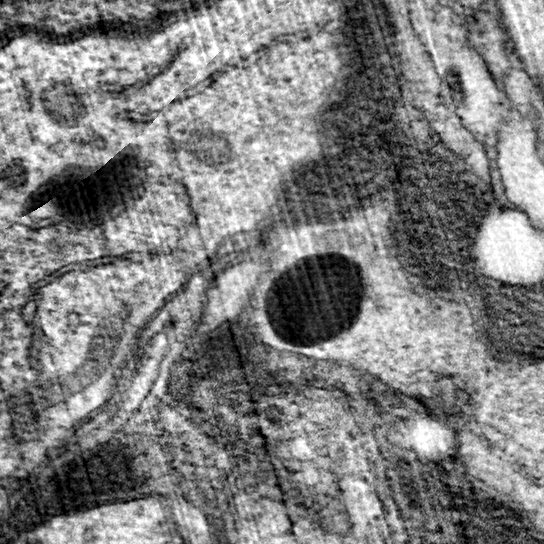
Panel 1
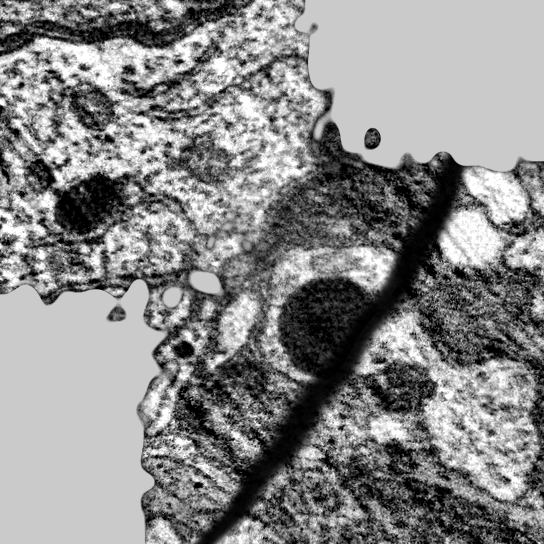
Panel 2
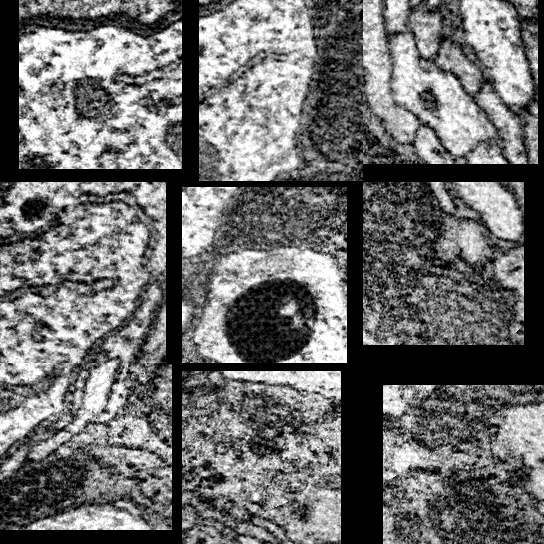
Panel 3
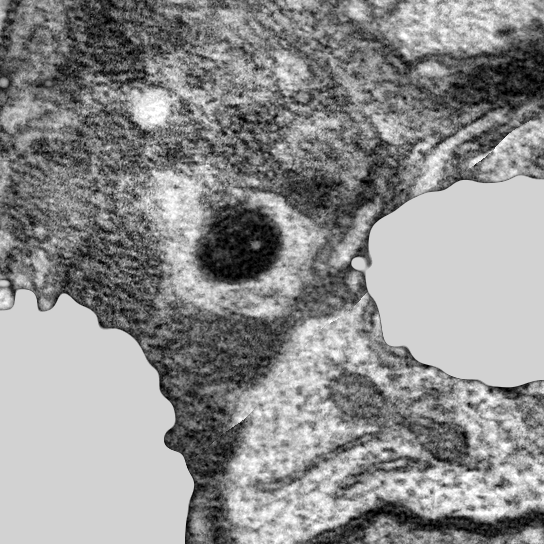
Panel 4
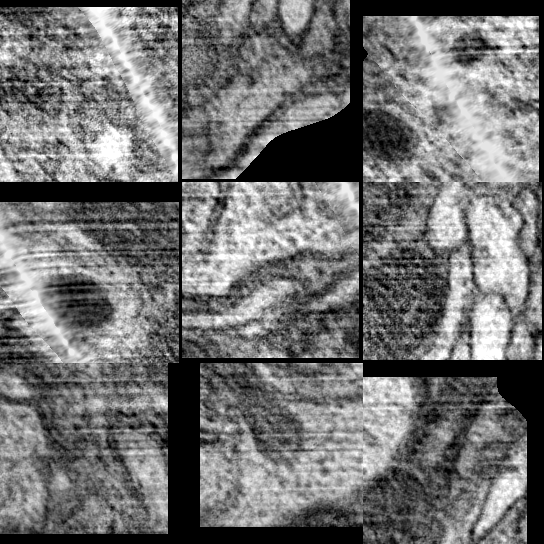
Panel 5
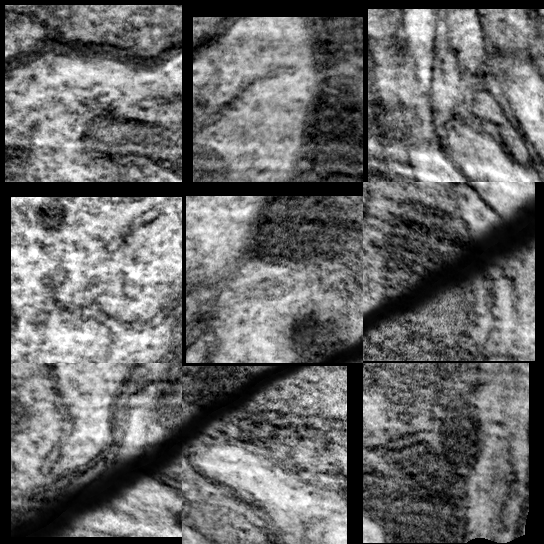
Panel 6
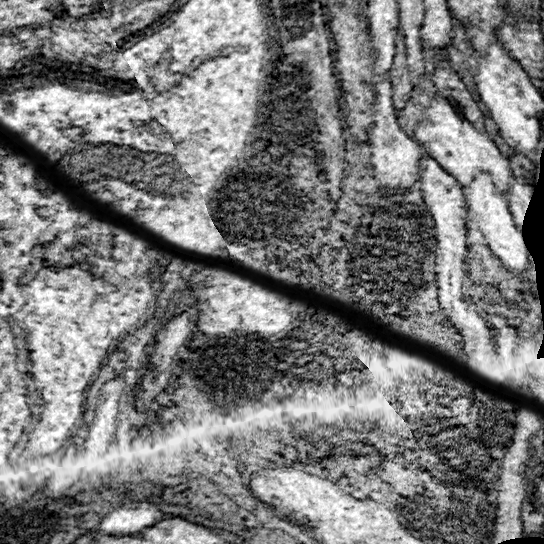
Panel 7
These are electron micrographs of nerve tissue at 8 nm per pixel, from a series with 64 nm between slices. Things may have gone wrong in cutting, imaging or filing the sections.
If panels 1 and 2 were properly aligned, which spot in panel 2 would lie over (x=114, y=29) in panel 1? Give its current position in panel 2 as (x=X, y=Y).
(x=140, y=27)

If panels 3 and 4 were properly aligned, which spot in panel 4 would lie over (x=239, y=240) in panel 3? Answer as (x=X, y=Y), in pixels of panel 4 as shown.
(x=260, y=328)

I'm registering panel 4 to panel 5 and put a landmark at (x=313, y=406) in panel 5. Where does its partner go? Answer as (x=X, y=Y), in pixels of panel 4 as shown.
(x=341, y=442)

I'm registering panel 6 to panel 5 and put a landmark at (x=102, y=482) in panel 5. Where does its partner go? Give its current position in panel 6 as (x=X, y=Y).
(x=218, y=512)

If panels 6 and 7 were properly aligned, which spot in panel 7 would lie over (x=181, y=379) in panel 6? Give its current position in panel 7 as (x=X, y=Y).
(x=161, y=367)

